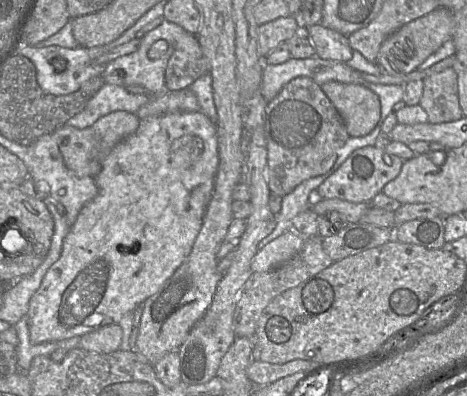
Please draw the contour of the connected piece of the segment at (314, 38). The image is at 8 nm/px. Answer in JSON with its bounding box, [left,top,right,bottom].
[307,23,353,62]

